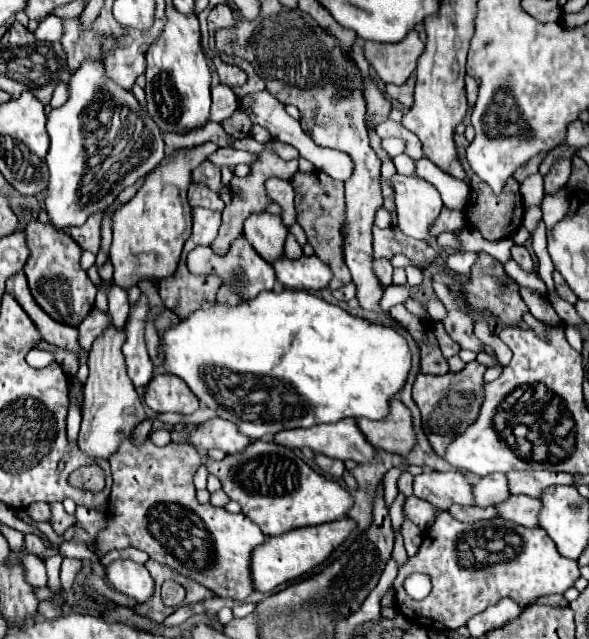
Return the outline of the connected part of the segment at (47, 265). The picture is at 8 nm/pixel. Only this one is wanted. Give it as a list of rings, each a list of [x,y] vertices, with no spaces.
[[[30,220],[24,232],[30,250],[30,256],[24,264],[24,274],[28,278],[34,300],[56,322],[78,326],[94,308],[94,298],[98,292],[88,274],[80,268],[82,248],[76,250],[76,242],[70,234],[58,232],[56,228],[50,228],[50,224],[42,224],[40,220]]]

